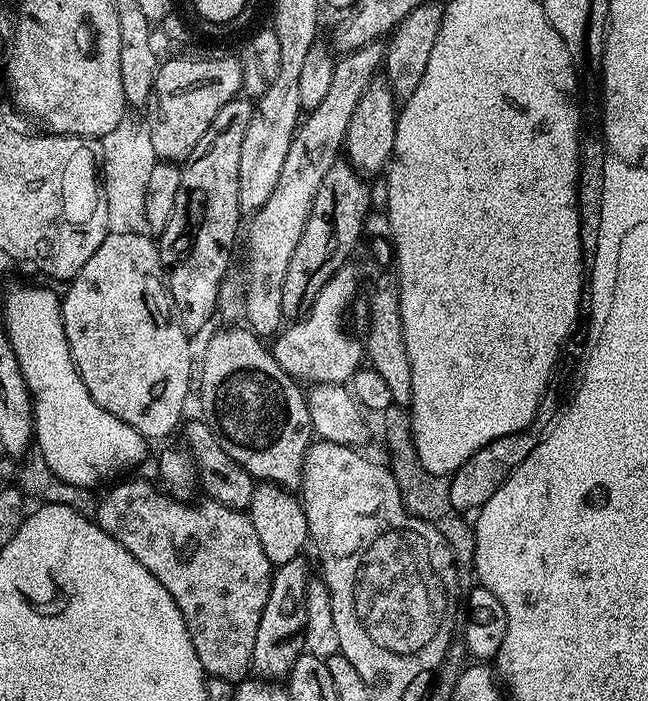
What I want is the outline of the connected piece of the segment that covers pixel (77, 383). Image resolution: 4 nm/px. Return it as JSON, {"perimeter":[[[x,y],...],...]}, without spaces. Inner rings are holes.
{"perimeter":[[[54,291],[48,296],[48,320],[40,320],[36,316],[40,304],[16,300],[20,304],[20,316],[24,316],[20,320],[24,328],[20,328],[20,336],[16,336],[16,328],[7,328],[8,341],[32,396],[34,444],[39,456],[62,482],[95,489],[103,480],[111,481],[116,478],[111,476],[142,463],[150,444],[141,432],[126,426],[126,422],[114,418],[114,414],[102,410],[90,398],[90,390],[86,390],[86,382],[82,382],[66,342],[64,319],[59,310],[61,303],[61,297]],[[28,316],[36,316],[36,320],[28,320]]]}

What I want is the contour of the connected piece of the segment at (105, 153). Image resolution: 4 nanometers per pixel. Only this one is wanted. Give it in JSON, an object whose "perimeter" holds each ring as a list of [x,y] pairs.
{"perimeter":[[[125,113],[118,126],[100,138],[98,146],[104,215],[109,232],[116,234],[132,234],[147,229],[145,186],[151,171],[158,163],[154,146],[151,145],[148,124],[143,119],[136,120],[133,116],[133,113]]]}

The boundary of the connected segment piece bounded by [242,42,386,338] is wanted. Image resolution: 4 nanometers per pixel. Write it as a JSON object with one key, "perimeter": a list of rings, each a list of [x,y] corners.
{"perimeter":[[[375,42],[343,53],[336,60],[329,92],[317,108],[301,119],[296,136],[290,142],[290,150],[286,150],[286,162],[282,162],[282,174],[278,174],[274,194],[262,202],[257,212],[251,213],[252,225],[246,228],[248,277],[242,280],[242,316],[248,319],[247,327],[261,338],[275,337],[285,323],[282,282],[286,282],[286,266],[294,254],[294,246],[298,246],[298,238],[302,238],[314,194],[318,194],[326,170],[341,159],[346,126],[350,126],[350,118],[354,118],[354,106],[358,106],[362,94],[366,94],[372,81],[377,79],[385,51],[383,43]]]}

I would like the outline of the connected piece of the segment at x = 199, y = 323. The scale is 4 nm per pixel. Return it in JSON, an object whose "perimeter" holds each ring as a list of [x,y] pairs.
{"perimeter":[[[237,98],[226,102],[222,110],[210,122],[210,130],[198,138],[198,146],[183,161],[180,173],[182,186],[178,186],[178,199],[174,201],[174,214],[170,214],[170,222],[166,222],[166,230],[159,233],[158,247],[160,262],[166,269],[168,295],[172,298],[172,306],[176,318],[185,332],[200,332],[215,317],[220,303],[220,285],[225,283],[228,272],[228,251],[236,244],[236,235],[241,235],[240,219],[242,213],[238,202],[238,154],[242,154],[242,138],[246,138],[246,126],[252,117],[253,101],[248,98]]]}

